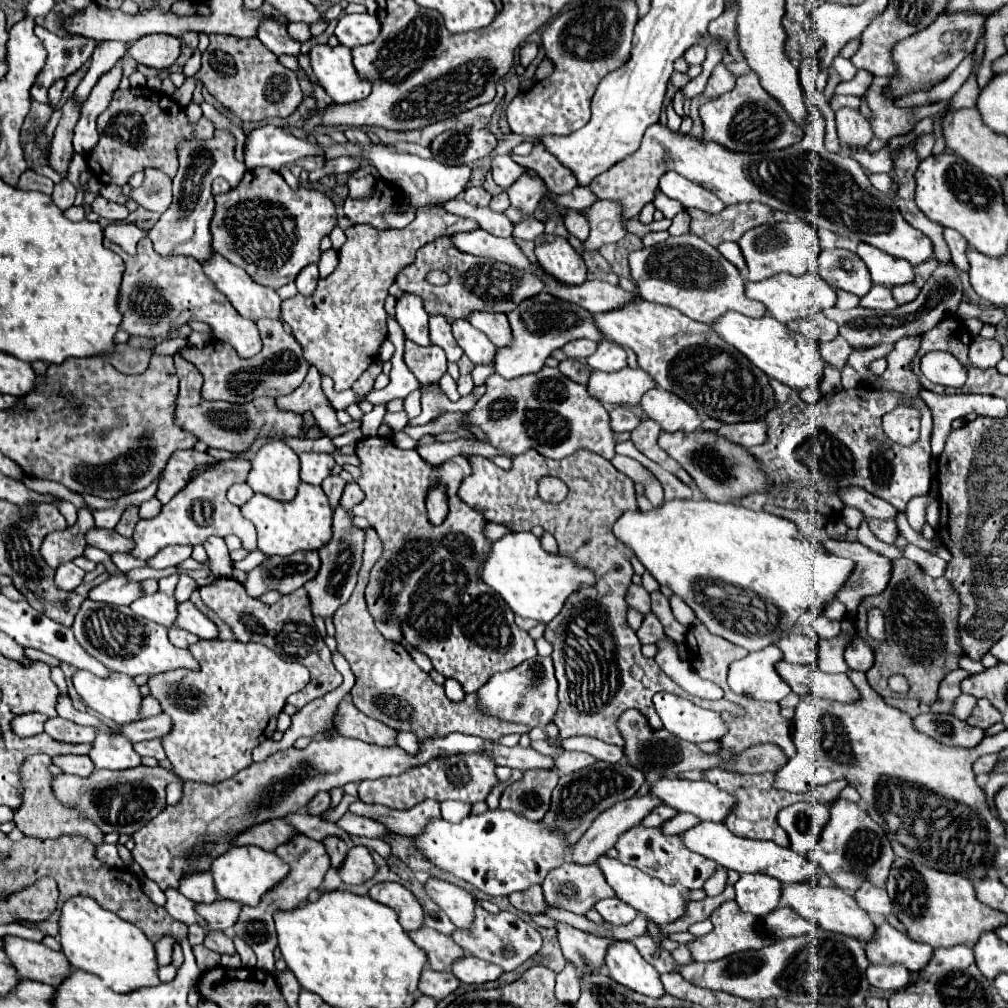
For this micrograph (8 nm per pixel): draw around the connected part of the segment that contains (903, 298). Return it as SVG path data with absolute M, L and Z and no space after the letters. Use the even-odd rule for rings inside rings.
M908 284L908 286L894 286L890 288L892 290L892 296L896 298L898 304L906 304L906 302L912 302L916 296L918 296L918 288L914 284Z

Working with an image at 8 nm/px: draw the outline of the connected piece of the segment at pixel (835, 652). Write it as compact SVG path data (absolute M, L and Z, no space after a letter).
M840 632L836 638L828 640L818 640L818 656L820 656L820 670L828 674L838 674L838 672L848 672L848 664L844 662L844 650L852 642L852 634Z

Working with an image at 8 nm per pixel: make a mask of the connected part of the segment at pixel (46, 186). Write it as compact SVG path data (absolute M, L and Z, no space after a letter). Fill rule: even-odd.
M28 168L28 170L20 176L18 188L22 188L22 190L38 190L38 192L44 192L44 194L52 194L54 182L52 182L50 178L44 178L44 176L40 176L40 174L36 174L34 170Z

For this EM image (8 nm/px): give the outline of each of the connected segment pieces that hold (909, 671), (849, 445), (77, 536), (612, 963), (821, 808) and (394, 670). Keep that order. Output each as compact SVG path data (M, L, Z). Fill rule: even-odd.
M892 560L892 578L886 590L864 598L856 612L856 632L872 646L876 656L874 666L866 672L870 686L880 696L890 696L888 678L892 674L902 674L910 684L906 696L932 704L938 694L938 684L948 672L958 668L958 656L962 654L956 628L958 610L958 594L948 586L946 578L930 578L912 560ZM872 606L878 606L886 616L886 642L876 642L866 634L866 610Z
M770 380L770 386L774 390L776 406L772 412L766 414L768 422L768 440L760 446L754 446L750 452L762 460L766 474L774 482L774 486L766 494L752 494L740 500L742 506L750 510L762 510L764 504L776 504L790 510L814 510L818 514L824 514L828 518L840 516L844 504L836 496L836 490L842 486L862 486L870 494L876 494L878 498L890 502L900 516L904 516L906 504L920 494L928 494L930 490L930 436L932 436L932 412L924 404L920 396L904 396L894 390L880 390L872 386L856 386L852 390L840 390L832 396L822 396L822 400L814 406L806 404L796 390L790 386L784 386L782 382ZM900 402L906 402L906 406L912 406L920 412L922 428L920 438L912 446L900 446L896 442L890 442L890 438L882 430L882 416L886 412L892 412L900 406Z
M82 506L78 508L78 520L74 526L68 526L64 530L54 530L48 534L42 542L42 558L52 566L54 570L70 562L76 556L82 556L82 550L86 546L84 542L84 532L94 528L94 518L92 518L92 508Z
M614 940L608 946L606 968L612 980L616 980L618 984L634 992L640 992L652 998L658 998L664 994L664 988L660 984L660 978L654 966L644 962L640 952L632 948L630 942L626 940Z
M796 802L788 808L782 808L778 814L778 824L788 832L790 848L802 856L812 850L820 838L824 826L828 824L830 808L824 804Z
M364 528L366 540L364 540L364 554L362 554L362 566L358 572L358 584L346 604L342 604L334 614L334 626L336 626L336 642L338 652L348 660L356 684L352 688L352 700L360 712L364 712L370 718L376 718L390 726L392 730L410 730L420 738L428 736L442 736L448 732L462 732L472 734L480 738L492 738L498 740L506 734L522 734L530 732L528 726L504 722L494 716L486 716L476 706L476 694L466 694L462 702L448 700L444 686L436 684L430 674L420 670L410 654L404 650L404 646L394 644L386 640L376 628L370 612L366 610L364 600L364 588L368 584L369 573L382 556L382 542L380 536L372 528Z

